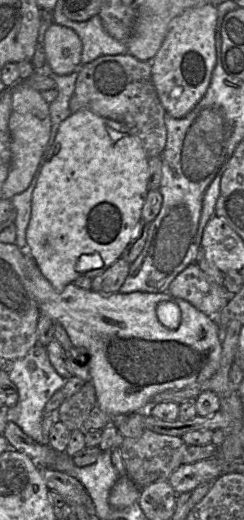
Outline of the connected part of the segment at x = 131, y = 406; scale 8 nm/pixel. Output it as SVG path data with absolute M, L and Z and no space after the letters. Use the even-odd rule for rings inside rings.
M24 251L26 277L30 290L37 302L41 314L60 323L67 332L72 345L88 351L90 381L96 392L97 406L110 415L132 414L143 410L158 393L166 390L179 390L194 383L209 379L218 369L222 355L222 342L219 337L219 326L210 317L184 299L173 297L166 292L130 292L98 293L76 287L72 283L57 292L51 283L42 275L34 259ZM160 302L176 303L181 310L181 322L177 329L168 329L162 325L156 315Z

